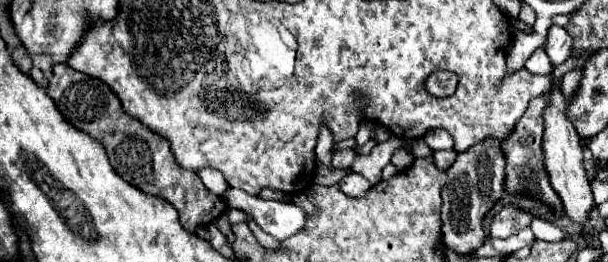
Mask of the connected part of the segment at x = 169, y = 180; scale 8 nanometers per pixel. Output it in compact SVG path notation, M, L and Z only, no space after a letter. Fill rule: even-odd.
M55 65L47 91L71 125L87 131L91 137L99 139L105 145L113 169L133 187L169 201L177 209L179 221L187 231L195 233L199 225L211 223L225 213L227 203L223 201L223 197L211 193L195 171L179 167L175 163L169 141L147 129L139 119L125 113L119 97L109 89L109 85L95 77L79 73L69 65Z

